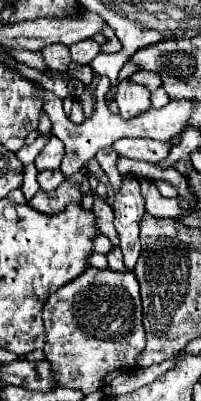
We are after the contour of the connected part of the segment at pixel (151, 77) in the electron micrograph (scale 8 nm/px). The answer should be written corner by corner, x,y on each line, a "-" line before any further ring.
140,70
140,72
136,72
136,74
132,76
132,80
136,80
136,82
142,84
142,86
146,86
148,90
156,90
156,88
162,86
162,78
160,78
160,74
156,74
156,72

